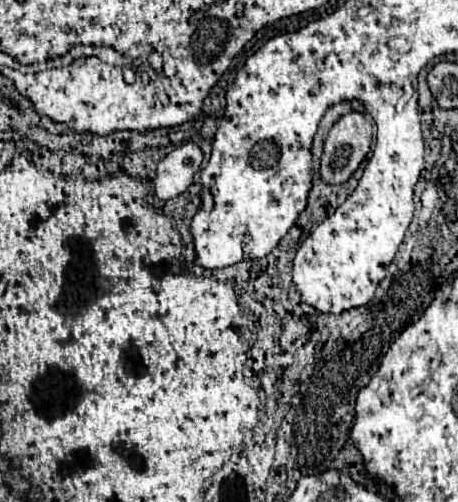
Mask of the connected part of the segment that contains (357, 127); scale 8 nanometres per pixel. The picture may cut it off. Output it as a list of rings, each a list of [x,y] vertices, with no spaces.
[[[353,110],[353,112],[347,112],[345,116],[341,116],[325,138],[325,150],[321,156],[321,178],[327,184],[347,182],[349,176],[359,168],[359,164],[367,156],[369,146],[371,146],[371,134],[373,134],[371,122],[361,112]]]

